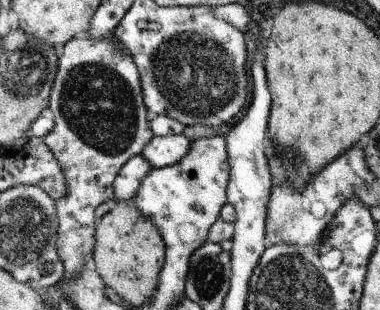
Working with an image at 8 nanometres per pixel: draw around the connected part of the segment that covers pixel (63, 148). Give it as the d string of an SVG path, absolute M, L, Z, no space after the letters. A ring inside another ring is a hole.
M81 36L68 42L62 49L58 78L51 96L51 111L57 120L56 128L43 137L50 150L56 154L67 172L70 192L66 198L57 200L62 230L59 243L60 254L66 266L68 280L82 276L88 270L88 264L94 261L94 250L98 244L96 234L99 230L96 210L112 201L117 201L116 179L122 169L134 158L147 149L152 142L153 132L151 112L146 106L143 76L133 53L122 46L116 36L104 40L92 40L90 36Z

